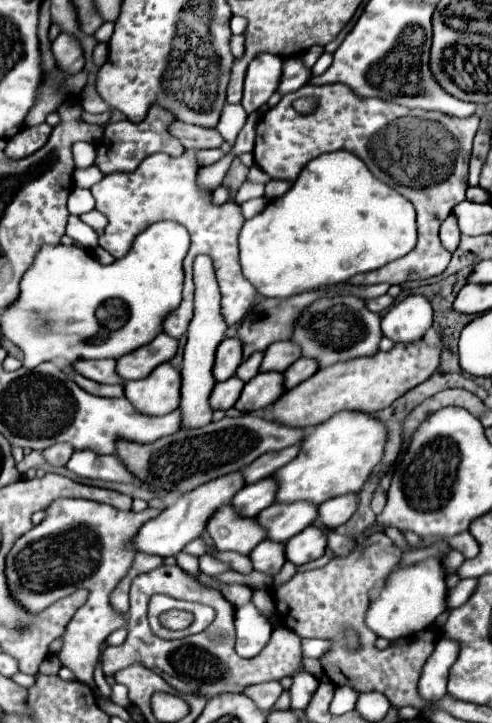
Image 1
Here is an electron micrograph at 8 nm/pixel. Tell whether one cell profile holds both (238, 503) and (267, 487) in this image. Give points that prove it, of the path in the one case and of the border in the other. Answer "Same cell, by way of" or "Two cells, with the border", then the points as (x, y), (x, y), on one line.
Same cell, by way of (252, 492)

